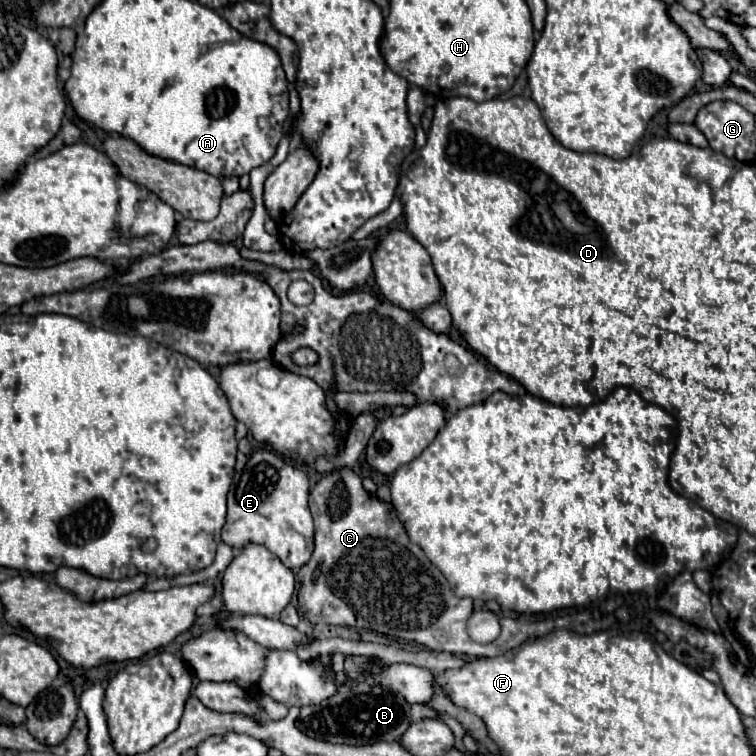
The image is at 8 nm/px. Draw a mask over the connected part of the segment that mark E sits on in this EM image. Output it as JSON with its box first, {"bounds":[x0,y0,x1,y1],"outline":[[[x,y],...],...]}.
{"bounds":[223,450,313,570],"outline":[[[257,450],[247,460],[241,478],[237,484],[233,484],[229,498],[227,498],[227,522],[223,526],[223,542],[235,550],[245,548],[249,542],[261,544],[273,554],[279,556],[279,560],[291,568],[297,570],[311,558],[313,552],[313,520],[307,506],[309,496],[309,478],[299,468],[287,464],[279,454],[271,450]]]}

